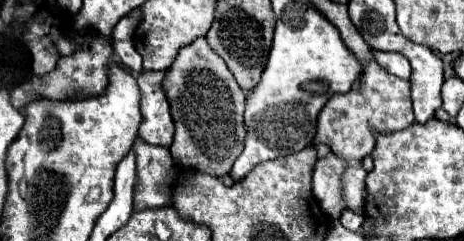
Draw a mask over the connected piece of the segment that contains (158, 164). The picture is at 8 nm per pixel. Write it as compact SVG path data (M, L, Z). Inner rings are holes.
M139 139L135 141L133 149L137 153L137 183L133 211L169 205L169 185L173 183L173 173L177 171L169 149L145 145Z

